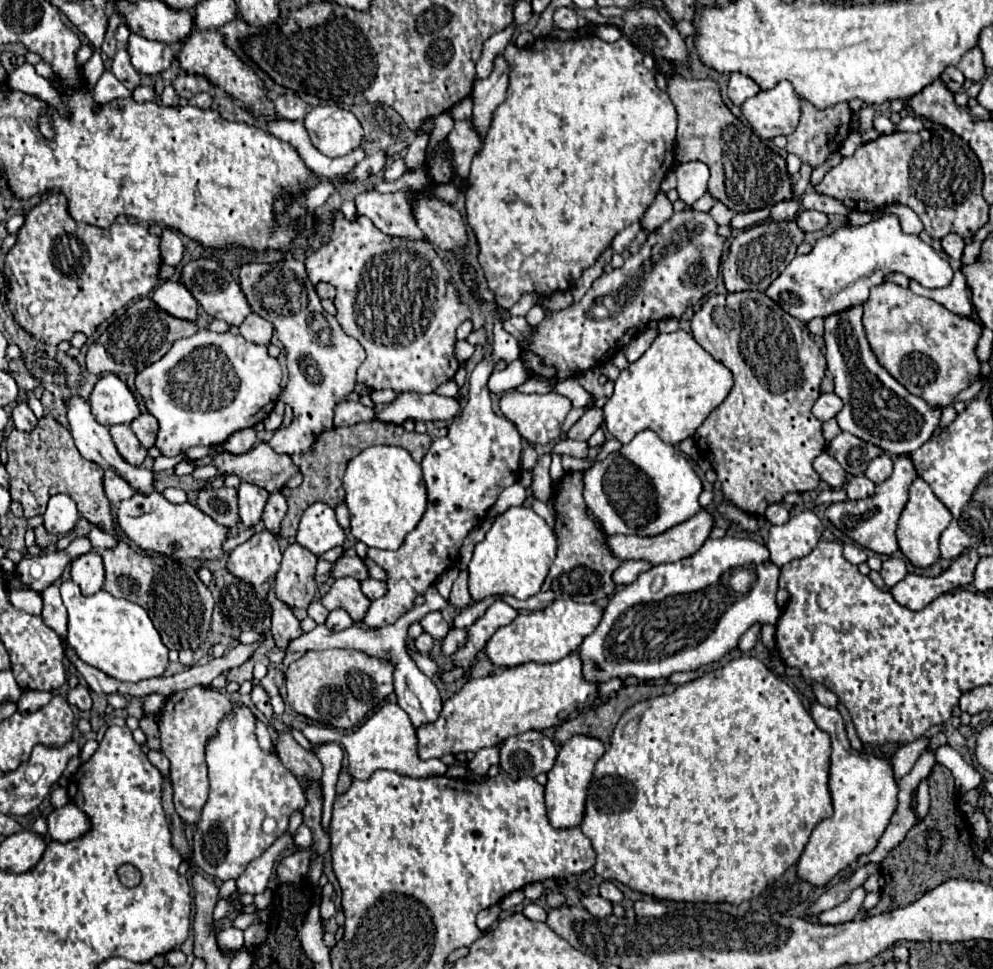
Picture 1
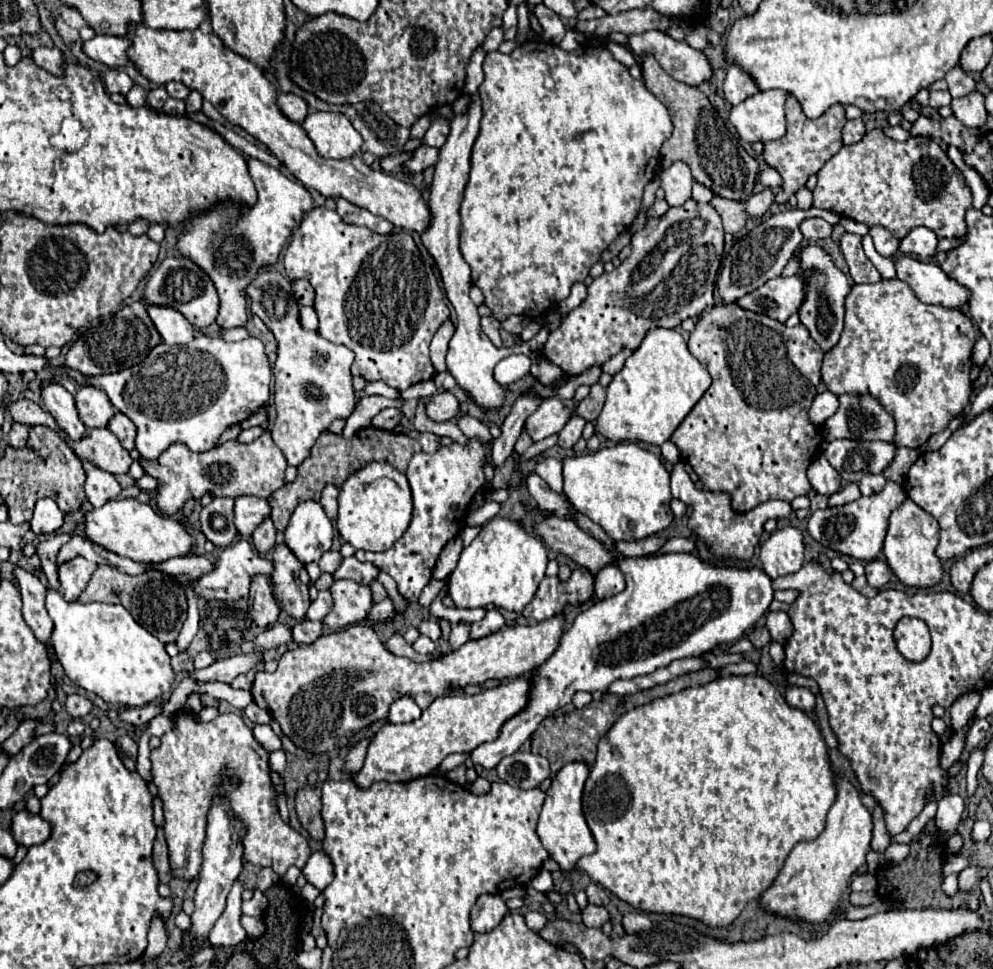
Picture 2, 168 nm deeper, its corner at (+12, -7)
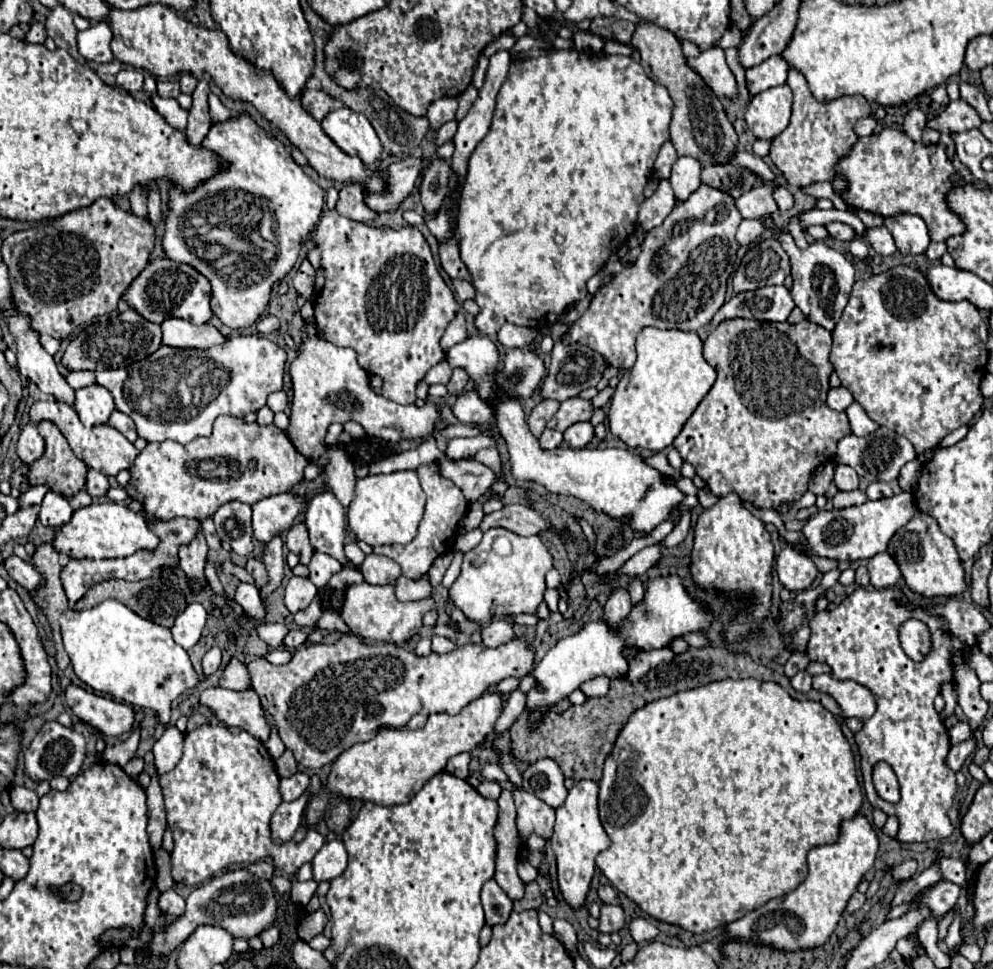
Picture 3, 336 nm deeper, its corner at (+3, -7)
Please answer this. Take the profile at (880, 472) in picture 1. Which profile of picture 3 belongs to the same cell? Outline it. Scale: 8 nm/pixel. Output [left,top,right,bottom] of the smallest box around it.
[865,481,893,499]

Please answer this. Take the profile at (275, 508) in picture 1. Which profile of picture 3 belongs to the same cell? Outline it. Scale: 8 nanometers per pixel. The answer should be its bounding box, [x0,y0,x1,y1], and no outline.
[261,537,285,601]

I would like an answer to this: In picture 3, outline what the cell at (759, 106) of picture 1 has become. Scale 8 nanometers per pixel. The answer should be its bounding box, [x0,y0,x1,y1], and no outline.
[745,85,793,139]

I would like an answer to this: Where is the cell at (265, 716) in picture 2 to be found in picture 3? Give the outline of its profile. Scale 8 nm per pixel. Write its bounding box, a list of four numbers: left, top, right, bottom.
[265,715,285,759]

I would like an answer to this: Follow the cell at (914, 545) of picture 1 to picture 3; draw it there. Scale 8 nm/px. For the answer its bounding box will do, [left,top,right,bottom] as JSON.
[887,513,967,599]

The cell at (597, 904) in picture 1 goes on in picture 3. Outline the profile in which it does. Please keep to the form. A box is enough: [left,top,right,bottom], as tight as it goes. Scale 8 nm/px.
[598,905,625,933]

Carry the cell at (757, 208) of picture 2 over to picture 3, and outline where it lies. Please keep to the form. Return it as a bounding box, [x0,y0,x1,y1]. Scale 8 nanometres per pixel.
[775,187,793,211]

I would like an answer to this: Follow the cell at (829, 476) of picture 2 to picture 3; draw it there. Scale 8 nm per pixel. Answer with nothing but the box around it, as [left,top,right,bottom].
[835,465,859,491]

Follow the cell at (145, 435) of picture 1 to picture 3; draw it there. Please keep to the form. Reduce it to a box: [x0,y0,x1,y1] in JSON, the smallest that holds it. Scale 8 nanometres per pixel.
[107,411,137,441]

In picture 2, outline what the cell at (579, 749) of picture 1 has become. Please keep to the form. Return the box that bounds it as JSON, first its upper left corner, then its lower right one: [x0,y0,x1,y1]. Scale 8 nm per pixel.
[538,761,596,871]

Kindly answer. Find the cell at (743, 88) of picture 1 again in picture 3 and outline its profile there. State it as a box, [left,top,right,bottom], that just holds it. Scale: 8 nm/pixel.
[747,55,787,95]

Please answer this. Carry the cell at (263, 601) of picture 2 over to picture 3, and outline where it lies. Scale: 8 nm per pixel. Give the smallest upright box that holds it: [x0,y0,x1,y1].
[245,559,269,589]

